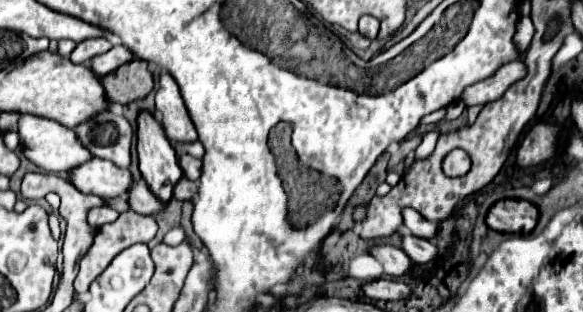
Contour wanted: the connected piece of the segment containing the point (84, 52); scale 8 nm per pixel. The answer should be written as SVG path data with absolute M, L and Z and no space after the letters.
M88 39L84 43L78 43L76 49L72 51L72 61L74 63L88 63L94 57L106 53L112 47L112 43L108 39Z

